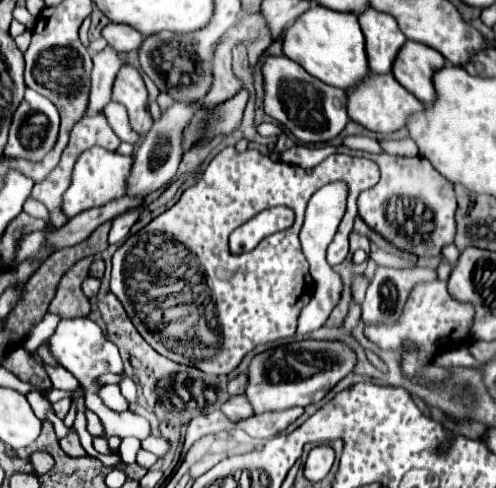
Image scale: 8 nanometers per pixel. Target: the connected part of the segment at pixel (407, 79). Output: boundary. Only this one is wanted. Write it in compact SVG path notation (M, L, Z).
M407 40L393 62L393 76L405 90L409 90L417 100L429 106L435 100L435 88L431 78L435 70L443 66L443 54L439 54L431 46Z

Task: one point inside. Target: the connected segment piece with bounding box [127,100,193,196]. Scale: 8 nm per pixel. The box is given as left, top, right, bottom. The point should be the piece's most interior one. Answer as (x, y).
(156, 161)

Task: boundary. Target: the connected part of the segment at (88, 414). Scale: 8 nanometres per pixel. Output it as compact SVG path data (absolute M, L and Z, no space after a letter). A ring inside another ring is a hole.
M85 408L85 420L87 420L87 432L89 432L91 436L105 436L105 434L103 434L101 420L99 420L91 410L87 410L87 408Z

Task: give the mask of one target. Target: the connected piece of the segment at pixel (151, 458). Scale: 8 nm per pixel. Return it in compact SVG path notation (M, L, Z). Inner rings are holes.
M140 448L136 457L137 464L139 464L141 467L144 467L146 469L150 469L152 465L156 463L156 461L157 461L156 455L144 450L143 448Z

